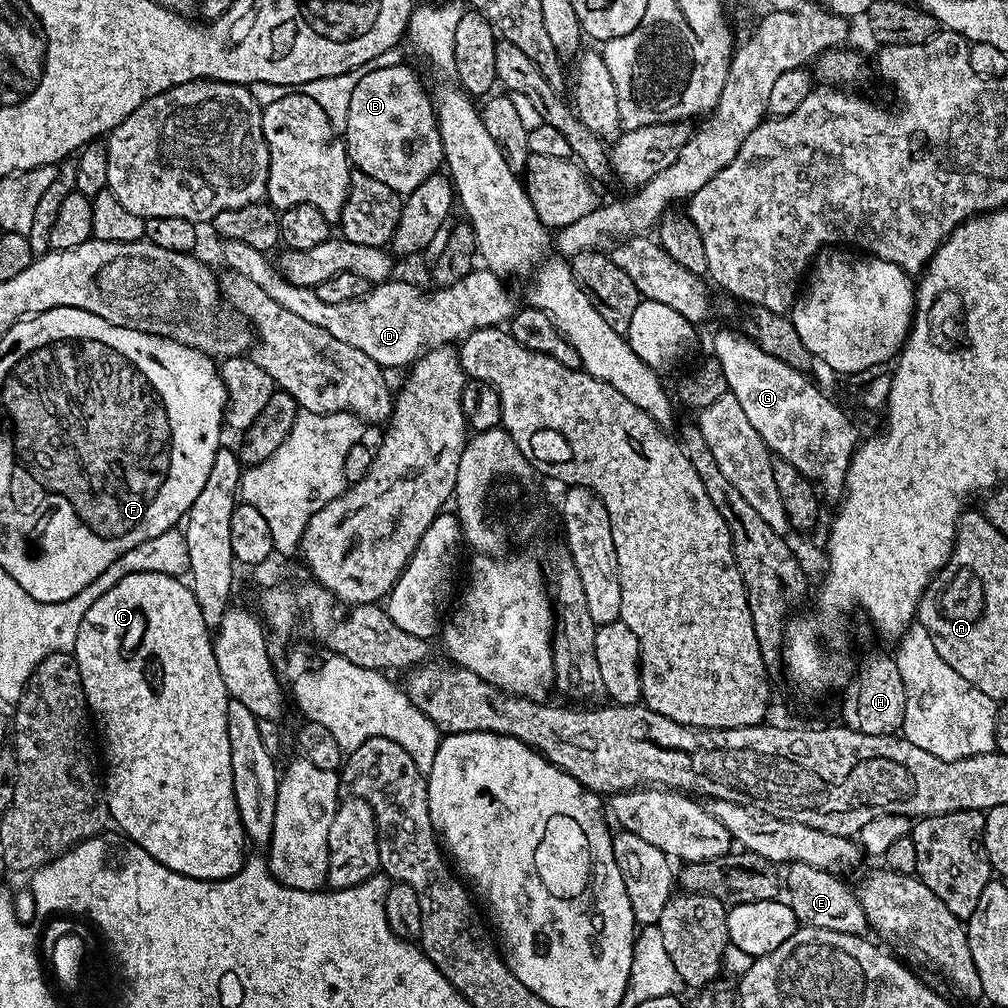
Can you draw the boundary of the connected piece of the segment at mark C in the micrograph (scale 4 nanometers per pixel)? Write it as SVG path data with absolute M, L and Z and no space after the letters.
M130 574L110 586L110 590L106 590L106 594L102 594L102 598L98 598L94 606L90 606L90 610L86 610L86 618L82 618L78 626L74 649L88 707L91 715L100 719L100 728L104 731L104 748L108 751L106 795L111 823L117 824L127 839L142 846L142 850L146 850L150 858L162 862L162 866L174 870L179 876L209 882L230 878L235 872L239 872L246 859L246 824L240 819L240 811L234 798L234 770L230 770L230 734L226 734L226 710L230 697L226 682L222 682L222 674L218 670L212 641L210 629L202 620L202 610L195 601L195 594L183 579L166 574Z

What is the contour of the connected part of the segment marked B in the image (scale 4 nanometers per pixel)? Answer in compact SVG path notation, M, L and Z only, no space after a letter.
M401 62L385 68L365 71L360 77L354 94L350 94L350 114L346 118L346 130L342 134L343 143L348 149L349 161L359 171L369 174L378 182L390 186L390 190L407 194L414 191L426 178L437 175L444 159L444 147L436 121L436 107L432 104L429 89L424 89L422 81L412 68Z

